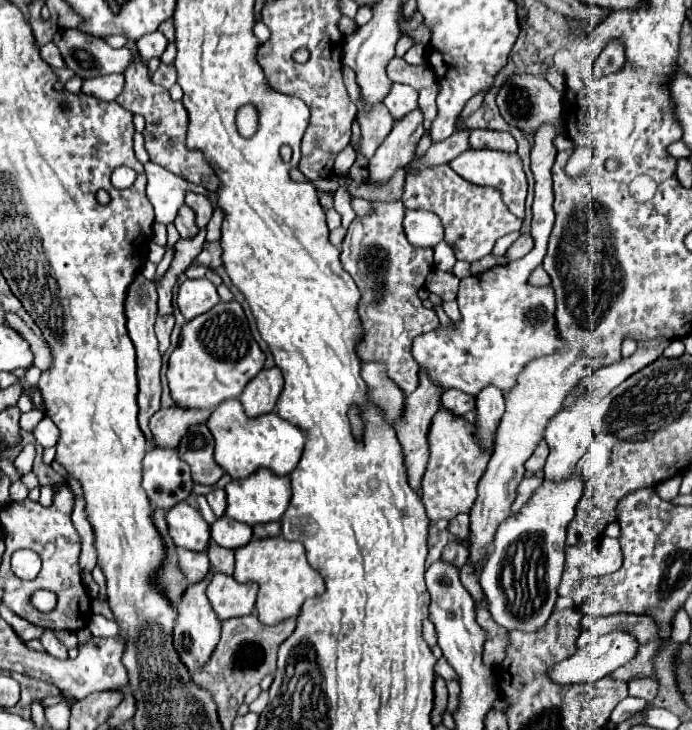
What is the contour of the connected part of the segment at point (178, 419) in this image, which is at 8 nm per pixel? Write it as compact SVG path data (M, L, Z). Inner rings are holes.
M177 406L161 408L149 420L149 428L153 434L155 448L175 448L179 440L185 436L191 424L205 422L209 414L201 410L181 410Z

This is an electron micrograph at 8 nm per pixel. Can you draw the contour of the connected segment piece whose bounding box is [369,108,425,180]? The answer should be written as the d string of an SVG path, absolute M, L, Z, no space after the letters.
M421 108L405 114L393 124L393 130L385 142L377 148L375 156L369 160L371 178L389 180L399 166L405 166L413 158L413 144L425 134Z

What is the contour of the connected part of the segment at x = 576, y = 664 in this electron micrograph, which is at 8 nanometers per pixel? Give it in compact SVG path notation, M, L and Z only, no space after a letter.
M613 630L605 636L599 636L599 642L597 644L589 644L581 650L577 650L571 658L559 662L557 666L553 666L553 670L549 672L549 676L555 680L555 682L561 682L561 684L581 684L581 682L595 682L603 676L607 676L609 672L617 670L619 666L631 662L637 652L639 652L639 642L635 636L631 636L629 632L625 630Z

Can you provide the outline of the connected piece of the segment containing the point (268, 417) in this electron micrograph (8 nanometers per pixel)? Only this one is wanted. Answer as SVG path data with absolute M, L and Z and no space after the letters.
M239 400L221 402L209 416L207 428L215 440L215 462L235 480L247 478L259 468L267 468L277 476L287 476L297 466L307 442L307 434L299 426L279 418L275 412L249 418Z

